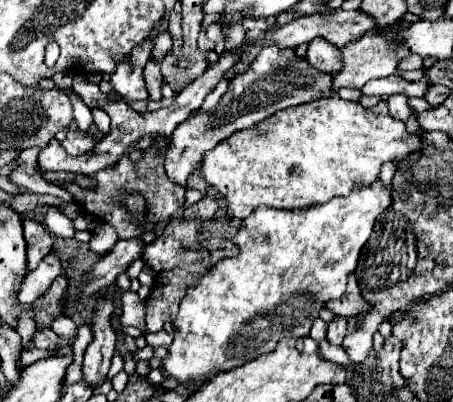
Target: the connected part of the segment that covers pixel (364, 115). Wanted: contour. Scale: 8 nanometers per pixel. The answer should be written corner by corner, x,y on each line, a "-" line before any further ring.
341,97
319,99
277,111
263,119
257,127
233,133
215,149
207,151
199,165
199,177
217,191
217,197
225,201
229,215
247,217
257,205
275,209
303,209
315,203
327,203
335,195
349,195
353,185
369,185
379,177
381,165
387,161
401,161
409,153
419,151
421,139
405,131
403,121
393,119
387,113
387,103
381,101
371,109
361,107

